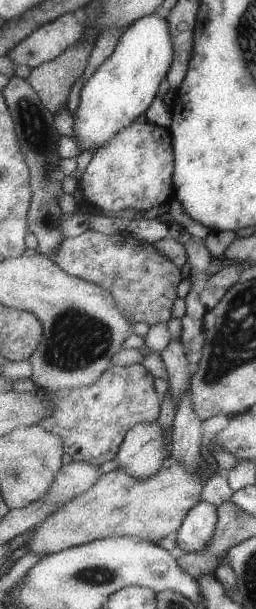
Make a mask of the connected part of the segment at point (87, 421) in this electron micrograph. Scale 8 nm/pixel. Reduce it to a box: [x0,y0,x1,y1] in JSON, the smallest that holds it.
[36,364,163,465]

